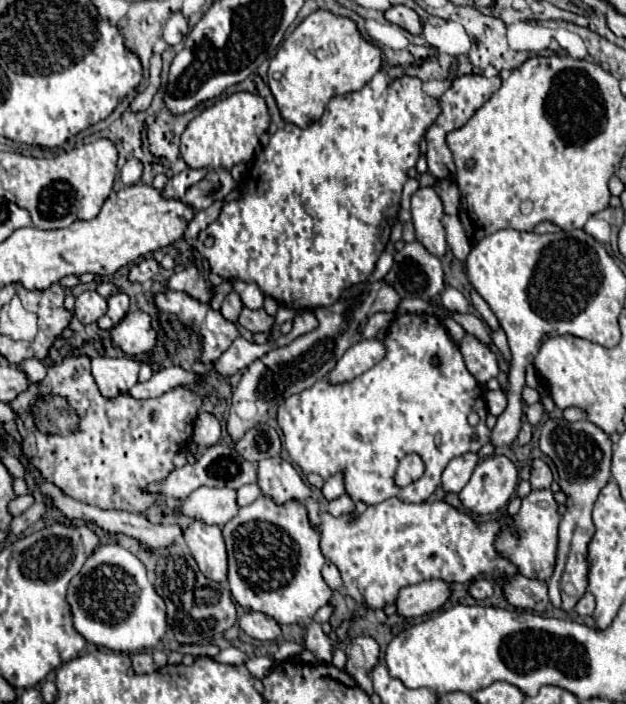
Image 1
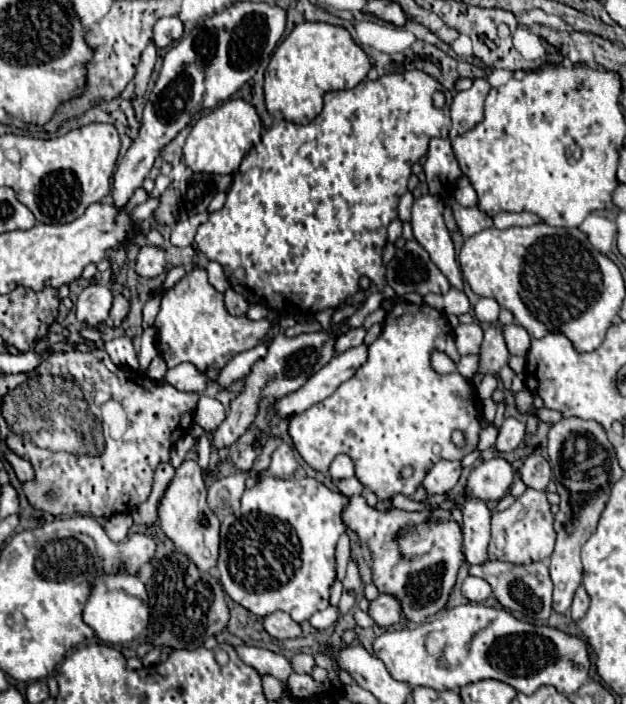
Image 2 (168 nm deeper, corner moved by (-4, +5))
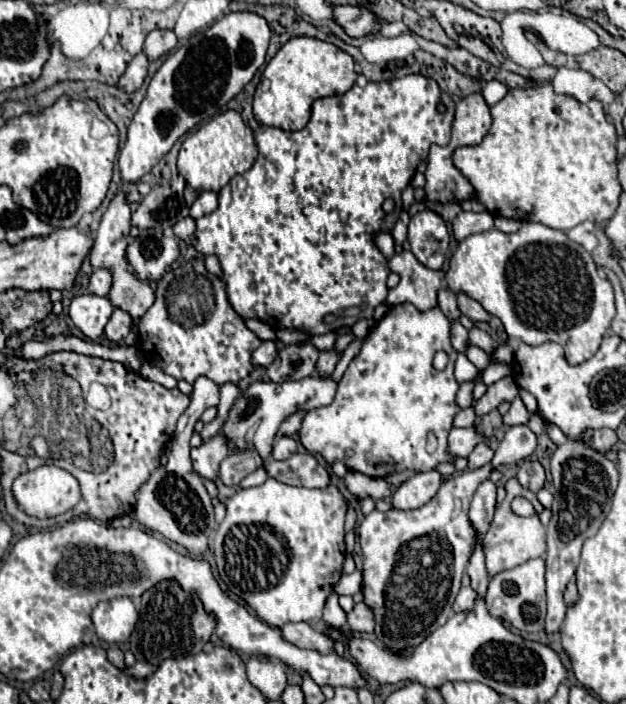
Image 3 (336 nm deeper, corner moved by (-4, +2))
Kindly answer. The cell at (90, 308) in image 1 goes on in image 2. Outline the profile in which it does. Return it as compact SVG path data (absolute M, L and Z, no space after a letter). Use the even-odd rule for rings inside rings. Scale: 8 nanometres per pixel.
M91 284L87 286L75 304L75 316L81 324L89 328L97 328L103 324L111 310L111 290L107 286Z

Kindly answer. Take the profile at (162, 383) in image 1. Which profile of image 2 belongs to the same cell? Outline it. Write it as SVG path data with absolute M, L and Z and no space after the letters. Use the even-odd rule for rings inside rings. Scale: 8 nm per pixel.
M179 364L177 368L167 370L165 382L173 384L181 392L205 392L205 388L213 384L215 376L215 370L207 370L205 374L201 374L193 364Z

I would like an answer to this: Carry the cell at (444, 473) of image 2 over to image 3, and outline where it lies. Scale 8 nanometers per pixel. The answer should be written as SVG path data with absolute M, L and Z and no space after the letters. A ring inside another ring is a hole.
M437 469L417 473L409 481L403 481L395 489L393 507L403 509L403 511L417 509L417 507L421 507L433 499L433 495L439 491L441 483L443 483L443 475Z

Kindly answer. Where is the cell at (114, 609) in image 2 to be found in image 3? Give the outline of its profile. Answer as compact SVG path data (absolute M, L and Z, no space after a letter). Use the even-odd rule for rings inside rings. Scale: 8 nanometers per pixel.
M115 597L99 603L93 609L91 619L101 641L127 643L139 621L139 611L131 597Z

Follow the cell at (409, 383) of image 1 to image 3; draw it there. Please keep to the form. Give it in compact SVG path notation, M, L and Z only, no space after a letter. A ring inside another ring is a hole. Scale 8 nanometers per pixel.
M411 303L395 305L387 311L387 315L369 331L363 341L361 353L351 361L343 379L339 381L337 395L331 405L317 407L303 417L299 437L301 445L315 455L321 455L327 465L335 461L343 461L347 469L359 471L367 477L387 477L401 471L431 471L441 463L453 463L457 457L449 453L447 435L453 427L455 415L461 407L455 401L459 383L453 377L453 365L457 359L457 351L449 341L449 319L443 315L439 307L429 311L419 311ZM437 351L445 351L449 355L447 369L437 371L433 367L433 355ZM433 433L439 441L437 451L427 453L427 435ZM351 449L355 455L347 457L345 451Z

